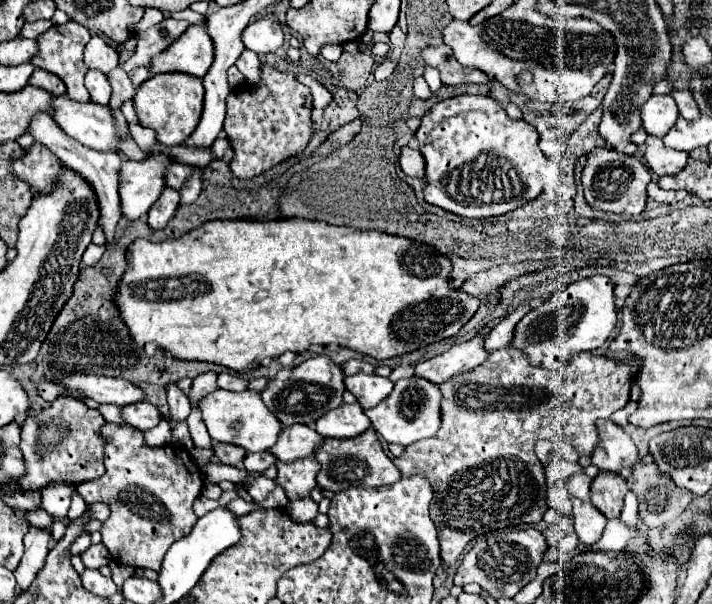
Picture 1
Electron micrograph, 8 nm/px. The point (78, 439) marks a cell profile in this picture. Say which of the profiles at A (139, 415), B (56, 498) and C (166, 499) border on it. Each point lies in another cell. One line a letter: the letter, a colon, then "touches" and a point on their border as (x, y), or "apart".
A: apart
B: touches (56, 483)
C: touches (103, 460)

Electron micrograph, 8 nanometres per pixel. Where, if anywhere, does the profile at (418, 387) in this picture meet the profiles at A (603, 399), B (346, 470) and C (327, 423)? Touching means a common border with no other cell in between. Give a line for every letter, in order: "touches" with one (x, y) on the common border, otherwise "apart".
A: touches (441, 420)
B: touches (375, 432)
C: touches (368, 418)

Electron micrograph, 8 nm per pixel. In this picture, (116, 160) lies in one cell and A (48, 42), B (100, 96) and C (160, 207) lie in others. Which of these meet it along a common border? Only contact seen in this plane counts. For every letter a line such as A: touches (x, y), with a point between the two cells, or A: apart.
A: apart
B: apart
C: apart

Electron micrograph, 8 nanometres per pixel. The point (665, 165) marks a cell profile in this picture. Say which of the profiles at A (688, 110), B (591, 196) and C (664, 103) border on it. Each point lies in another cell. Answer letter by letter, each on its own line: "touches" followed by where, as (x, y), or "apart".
A: apart
B: touches (645, 164)
C: touches (654, 137)

